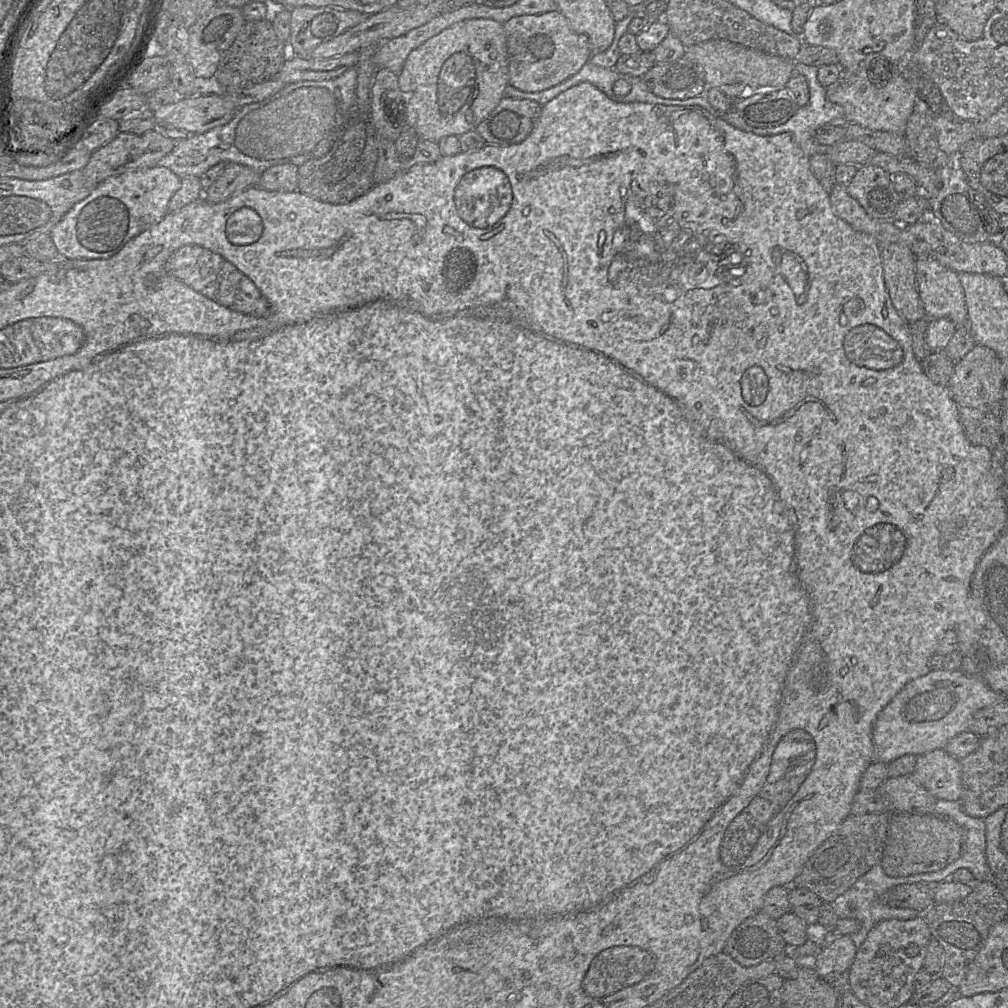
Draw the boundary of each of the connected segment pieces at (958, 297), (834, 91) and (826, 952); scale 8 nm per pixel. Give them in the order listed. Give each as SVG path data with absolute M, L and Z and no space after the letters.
M916 257L916 285L925 314L930 319L948 318L957 327L967 325L965 293L958 273L929 257Z
M842 71L842 77L826 88L828 100L843 107L846 122L855 123L871 130L901 135L905 134L906 124L914 110L917 95L917 91L899 71L884 86L877 86L861 76L844 75Z
M840 936L821 947L813 968L822 980L832 985L845 971L849 971L857 950L851 936Z

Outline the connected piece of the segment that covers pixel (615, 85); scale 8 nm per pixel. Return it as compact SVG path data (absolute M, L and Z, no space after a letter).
M590 59L583 65L583 67L576 74L574 74L573 76L569 77L565 81L549 89L542 90L539 92L524 92L508 84L505 87L504 96L509 98L516 98L516 99L529 99L543 106L546 103L548 103L550 100L558 96L560 93L582 82L589 82L593 84L599 90L601 90L604 94L606 94L608 98L619 103L639 102L639 103L661 104L661 105L682 106L682 107L699 106L697 96L691 97L688 99L666 99L663 97L659 97L653 94L648 89L648 87L646 86L646 84L644 83L641 77L620 73L615 68L605 68L605 67L598 66L596 64L591 63Z

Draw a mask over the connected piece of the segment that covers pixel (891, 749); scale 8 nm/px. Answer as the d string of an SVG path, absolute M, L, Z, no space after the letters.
M936 670L907 683L878 713L872 730L874 762L889 764L908 754L920 756L944 749L958 734L967 731L974 715L981 709L1006 700L981 678L963 671Z

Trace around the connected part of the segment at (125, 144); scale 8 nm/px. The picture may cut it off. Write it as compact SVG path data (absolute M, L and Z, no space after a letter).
M159 128L142 134L119 132L111 142L92 152L89 162L82 169L84 178L90 186L95 187L109 177L157 166L157 163L173 150L176 143L177 140L165 136L164 131Z

